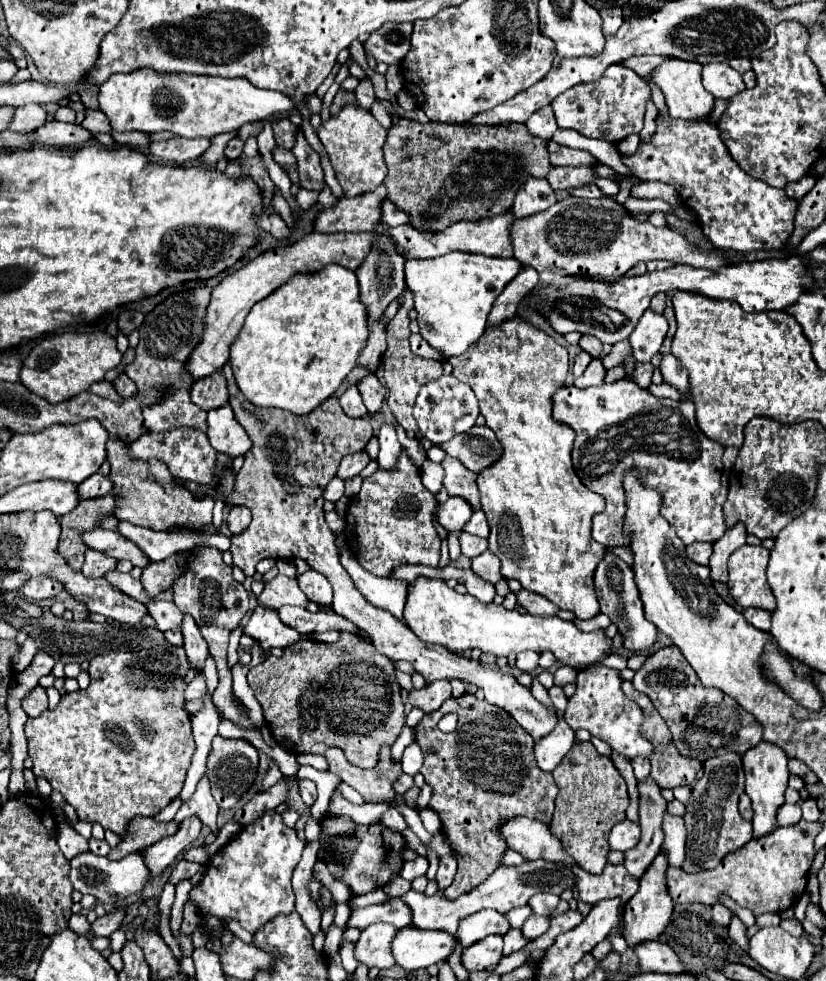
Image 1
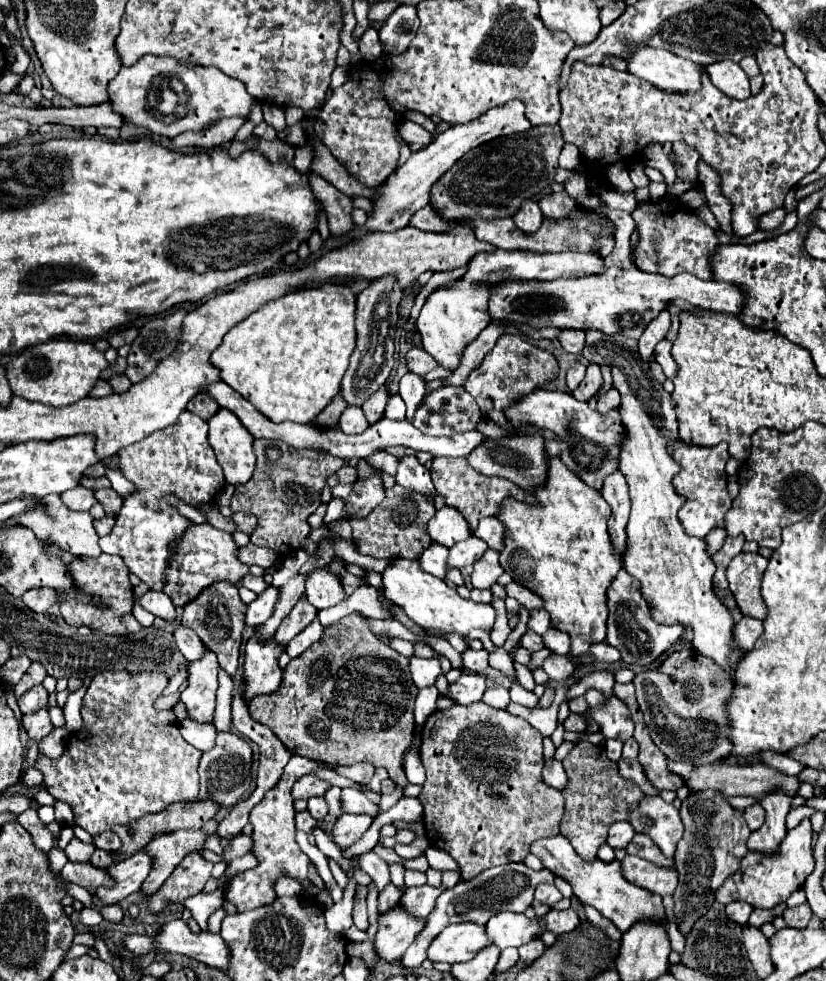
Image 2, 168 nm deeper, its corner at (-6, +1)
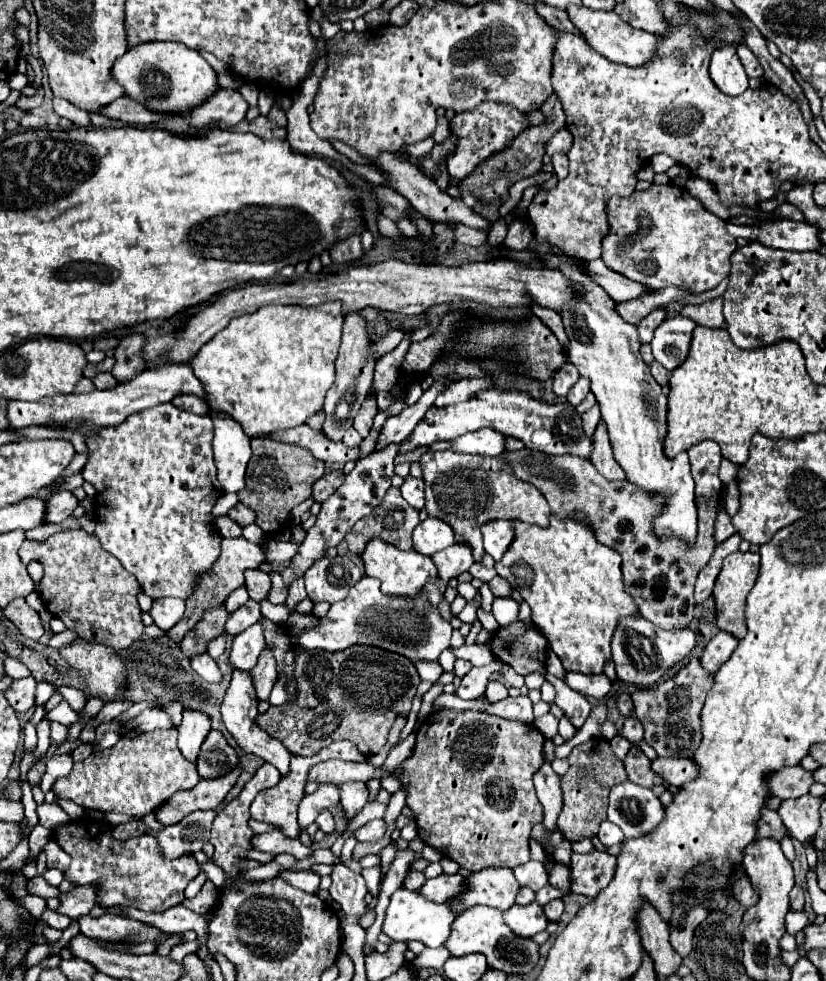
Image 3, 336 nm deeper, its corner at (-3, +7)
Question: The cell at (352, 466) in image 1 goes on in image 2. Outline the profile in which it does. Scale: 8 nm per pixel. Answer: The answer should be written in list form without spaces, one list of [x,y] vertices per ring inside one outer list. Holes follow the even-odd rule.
[[[344,464],[336,474],[332,474],[330,478],[328,478],[328,486],[330,488],[334,488],[336,484],[352,484],[354,480],[358,478],[358,474],[356,474],[356,468],[354,466],[350,466],[350,464]]]

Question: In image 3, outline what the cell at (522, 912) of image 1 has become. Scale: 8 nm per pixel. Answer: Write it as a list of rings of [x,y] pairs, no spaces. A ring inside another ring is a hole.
[[[549,886],[549,888],[543,888],[543,890],[539,890],[539,892],[537,892],[535,902],[537,902],[537,904],[541,904],[541,906],[545,906],[547,902],[551,902],[553,898],[559,898],[559,896],[561,896],[561,892],[559,892],[559,890],[555,890],[553,886]]]

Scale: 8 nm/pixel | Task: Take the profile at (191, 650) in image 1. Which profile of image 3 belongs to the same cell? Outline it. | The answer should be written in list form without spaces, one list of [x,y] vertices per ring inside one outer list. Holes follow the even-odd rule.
[[[183,710],[183,722],[179,726],[179,748],[185,754],[185,758],[193,760],[199,754],[199,748],[205,740],[205,736],[211,730],[211,720],[205,712],[197,710]]]

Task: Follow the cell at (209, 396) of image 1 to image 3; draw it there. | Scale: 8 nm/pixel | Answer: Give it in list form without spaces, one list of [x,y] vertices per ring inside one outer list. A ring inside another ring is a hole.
[[[183,394],[183,396],[177,396],[177,398],[173,400],[173,404],[175,404],[177,408],[183,408],[183,410],[193,412],[193,414],[209,414],[207,400],[205,400],[205,398],[199,398],[199,396]]]

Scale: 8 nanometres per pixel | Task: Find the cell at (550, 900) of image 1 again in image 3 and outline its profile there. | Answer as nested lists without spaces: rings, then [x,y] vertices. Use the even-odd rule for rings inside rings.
[[[529,860],[527,864],[517,866],[513,872],[515,872],[515,878],[519,880],[521,886],[527,886],[527,888],[531,888],[535,892],[549,886],[549,874],[547,874],[547,870],[545,870],[545,866],[541,862]]]

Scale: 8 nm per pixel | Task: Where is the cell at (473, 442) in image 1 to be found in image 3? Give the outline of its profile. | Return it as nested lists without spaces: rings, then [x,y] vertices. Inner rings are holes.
[[[529,448],[503,452],[507,464],[511,464],[515,476],[533,484],[547,498],[551,512],[565,518],[577,518],[595,530],[595,536],[611,548],[615,548],[621,558],[623,582],[627,592],[639,606],[639,612],[661,628],[683,628],[693,620],[693,586],[699,570],[709,562],[715,540],[713,524],[717,516],[717,502],[699,500],[699,534],[693,548],[687,548],[681,540],[659,540],[651,532],[651,520],[659,514],[661,500],[639,490],[631,482],[607,482],[589,460],[579,456],[547,456]]]

